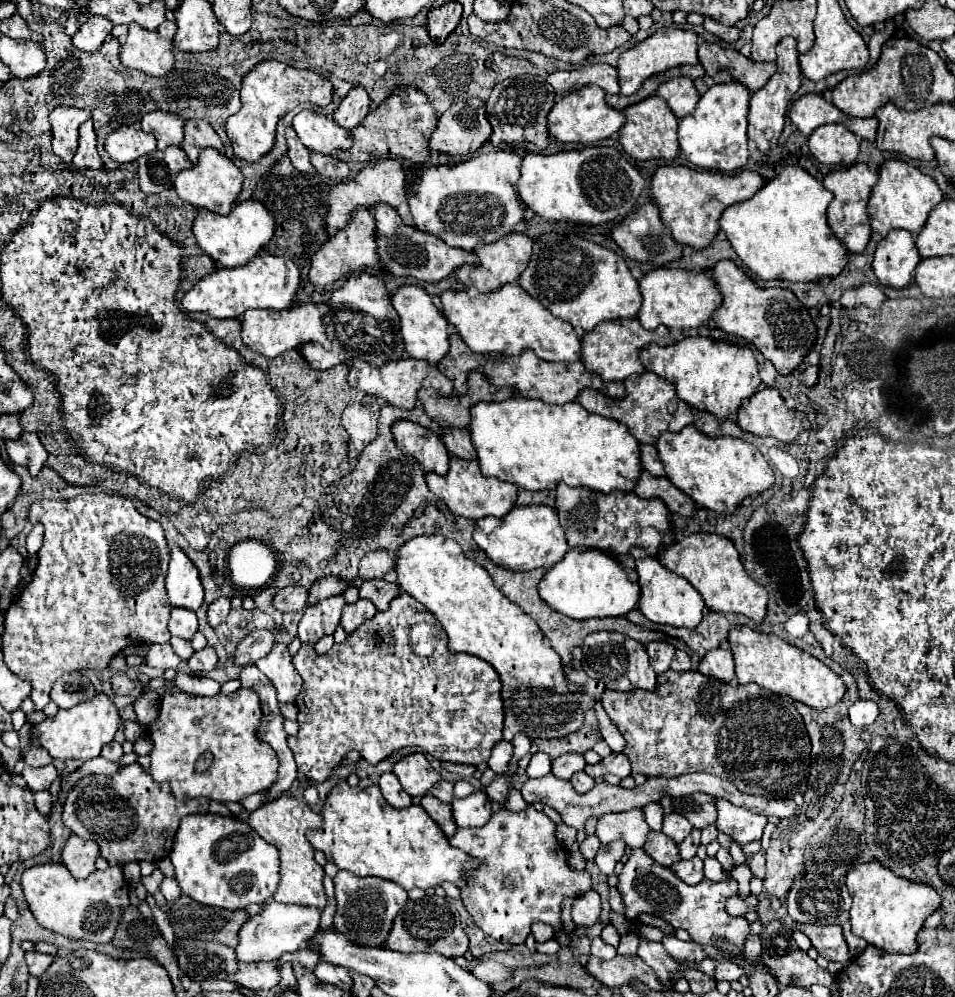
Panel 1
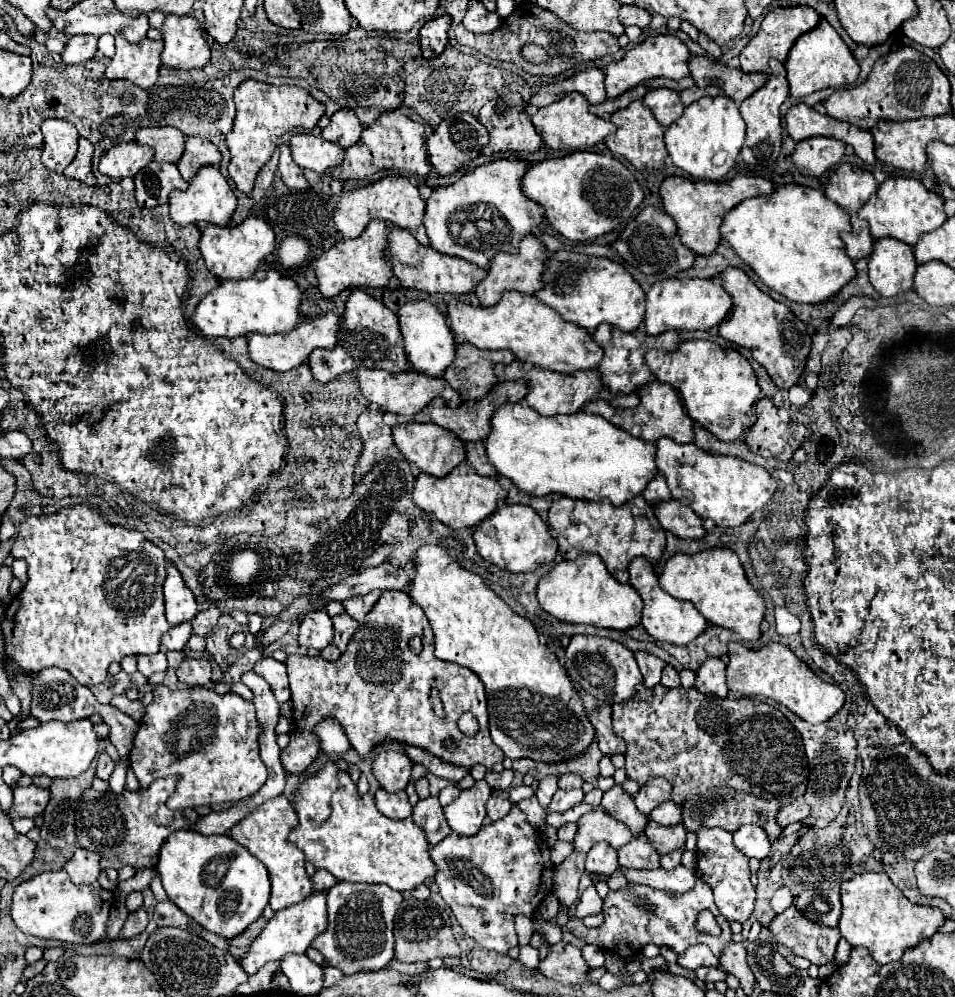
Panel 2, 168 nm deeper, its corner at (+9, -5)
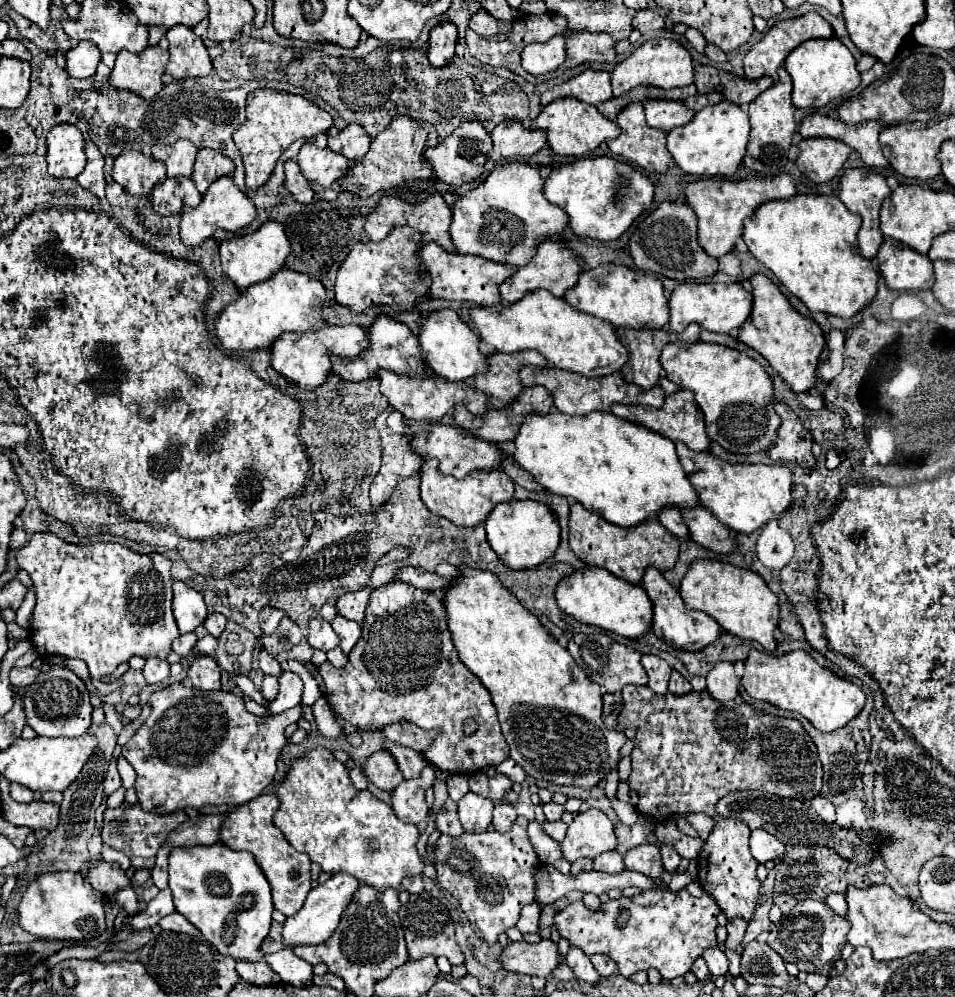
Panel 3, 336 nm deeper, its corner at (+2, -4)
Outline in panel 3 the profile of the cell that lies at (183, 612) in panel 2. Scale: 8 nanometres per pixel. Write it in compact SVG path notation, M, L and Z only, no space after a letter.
M174 581L174 599L172 599L174 617L180 633L194 631L206 619L208 611L202 599L202 593L194 591L184 581Z

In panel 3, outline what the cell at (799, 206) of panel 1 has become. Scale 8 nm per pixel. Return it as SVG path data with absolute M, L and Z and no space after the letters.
M796 195L792 199L776 199L762 203L752 217L744 221L742 239L748 245L748 251L764 263L778 281L790 291L790 295L798 297L810 311L822 311L828 315L852 317L862 307L866 307L878 287L878 273L872 261L862 259L858 253L856 233L860 229L860 215L846 209L846 205L832 195Z

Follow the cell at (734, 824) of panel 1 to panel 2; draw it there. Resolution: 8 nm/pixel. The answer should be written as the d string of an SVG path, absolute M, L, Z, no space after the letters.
M741 826L737 832L733 832L733 840L735 846L749 858L763 860L771 850L771 842L765 830L759 826Z

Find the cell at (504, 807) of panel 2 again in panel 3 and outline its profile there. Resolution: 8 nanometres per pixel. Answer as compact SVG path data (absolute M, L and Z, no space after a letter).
M496 803L494 805L494 819L492 819L492 825L496 831L504 833L512 827L512 823L516 821L516 809L512 803Z

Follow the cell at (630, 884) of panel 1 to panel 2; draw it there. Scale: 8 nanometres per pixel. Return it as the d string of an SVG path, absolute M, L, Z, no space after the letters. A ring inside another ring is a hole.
M697 880L697 884L685 892L685 894L673 894L673 892L663 892L663 890L653 890L649 886L637 886L637 884L629 884L623 890L617 892L609 892L609 896L603 902L603 916L605 922L599 928L587 928L587 926L577 926L577 920L569 920L567 922L567 930L587 942L587 944L595 944L599 948L611 950L621 958L631 958L633 950L641 950L647 944L655 944L655 946L667 946L671 948L677 956L681 956L681 952L685 952L689 946L693 944L707 944L715 956L721 954L721 950L725 946L729 946L731 942L731 928L729 922L719 914L715 902L713 902L713 892L711 888L703 882ZM701 910L709 910L713 912L715 920L721 926L721 934L719 936L709 936L709 934L701 934L695 926L697 916Z

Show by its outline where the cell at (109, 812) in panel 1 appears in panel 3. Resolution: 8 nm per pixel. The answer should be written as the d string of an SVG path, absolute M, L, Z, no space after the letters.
M122 803L120 807L114 809L106 809L104 811L104 825L100 829L102 841L116 849L116 851L124 851L134 869L152 869L154 861L156 861L156 853L164 847L164 843L168 841L168 835L172 829L176 829L180 823L184 823L188 819L188 815L184 811L176 811L176 813L160 813L156 809L152 811L144 811L140 807L140 803Z

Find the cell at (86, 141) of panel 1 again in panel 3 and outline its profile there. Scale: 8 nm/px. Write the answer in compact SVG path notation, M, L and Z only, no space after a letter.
M92 143L86 145L86 155L88 155L88 163L84 167L84 171L76 177L76 181L88 189L90 193L98 195L98 197L104 197L104 187L106 187L106 181L104 181L104 173L102 173L102 167L104 167L104 157L100 155L98 147L92 147Z

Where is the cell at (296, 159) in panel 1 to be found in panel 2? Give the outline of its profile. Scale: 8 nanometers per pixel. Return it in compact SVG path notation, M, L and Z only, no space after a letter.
M281 146L279 150L281 150L281 156L279 156L279 176L281 176L281 180L287 184L287 188L291 188L295 192L309 190L309 184L303 176L303 170L293 162L289 148Z

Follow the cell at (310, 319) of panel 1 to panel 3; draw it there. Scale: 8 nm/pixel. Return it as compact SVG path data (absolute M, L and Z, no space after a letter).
M354 323L350 325L324 325L316 331L306 331L306 333L286 333L280 335L272 345L270 345L270 357L272 357L272 367L284 375L286 379L290 379L292 383L304 387L304 389L312 389L318 387L320 383L324 383L326 375L330 373L330 353L336 353L340 357L354 357L360 351L364 351L364 347L368 347L368 339L366 339L366 331Z

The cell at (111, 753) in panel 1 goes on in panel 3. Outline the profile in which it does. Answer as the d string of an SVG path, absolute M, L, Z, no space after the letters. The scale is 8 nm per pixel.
M116 759L110 761L110 767L108 767L108 773L106 773L106 779L104 779L104 791L110 795L112 791L116 791L118 787L122 785L120 781L120 773L116 769Z

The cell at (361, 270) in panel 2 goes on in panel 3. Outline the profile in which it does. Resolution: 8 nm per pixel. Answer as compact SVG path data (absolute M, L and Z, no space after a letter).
M394 227L390 235L380 243L356 243L354 249L346 255L346 259L338 267L336 275L336 301L354 309L356 313L366 311L372 303L390 305L394 311L410 311L418 297L428 295L430 279L426 271L420 271L418 265L418 249L422 245L422 237L412 227Z

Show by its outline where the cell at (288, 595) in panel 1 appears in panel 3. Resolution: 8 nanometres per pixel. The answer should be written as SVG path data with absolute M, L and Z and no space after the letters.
M264 607L260 611L260 629L262 629L262 633L264 635L272 635L282 617L284 617L284 611L274 609L274 607Z

